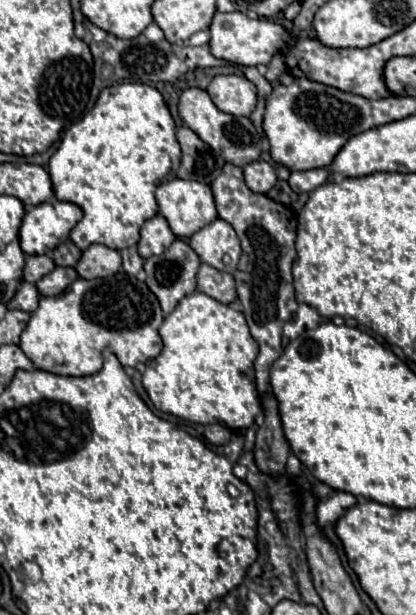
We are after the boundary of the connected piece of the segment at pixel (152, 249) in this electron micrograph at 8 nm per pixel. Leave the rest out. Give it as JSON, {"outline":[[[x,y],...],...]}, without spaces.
{"outline":[[[155,215],[141,227],[141,239],[139,239],[139,255],[143,259],[151,255],[161,255],[173,241],[175,233],[171,231],[167,219],[163,215]]]}

